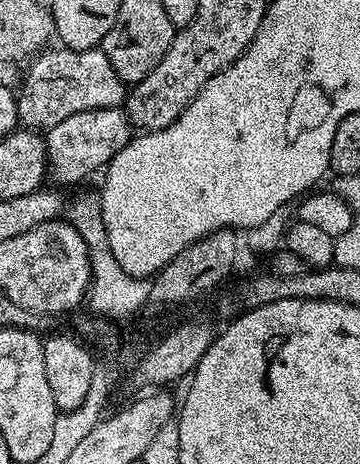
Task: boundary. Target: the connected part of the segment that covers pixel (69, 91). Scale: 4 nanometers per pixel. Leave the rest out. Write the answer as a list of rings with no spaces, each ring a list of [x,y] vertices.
[[[102,48],[58,49],[48,49],[40,53],[30,63],[32,66],[26,67],[23,85],[17,94],[19,121],[24,127],[46,128],[61,124],[61,120],[73,116],[73,112],[89,112],[124,105],[129,93],[128,83],[123,82],[117,72],[113,72],[113,64],[109,64],[109,56],[105,56]]]

